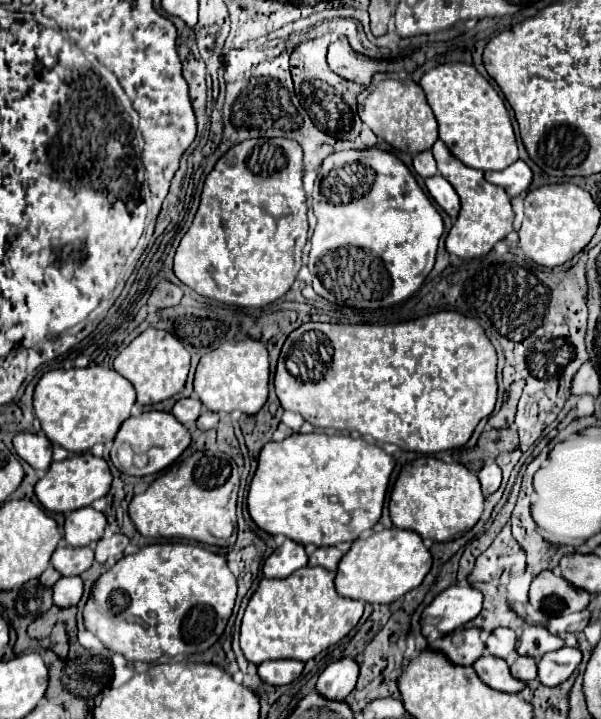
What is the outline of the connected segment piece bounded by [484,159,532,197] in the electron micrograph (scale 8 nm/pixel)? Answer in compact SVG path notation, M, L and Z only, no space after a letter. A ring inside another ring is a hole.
M516 161L510 167L506 167L504 171L486 171L484 177L492 183L492 185L500 185L504 187L504 191L510 197L516 197L524 191L528 191L530 183L532 183L532 171L524 161Z

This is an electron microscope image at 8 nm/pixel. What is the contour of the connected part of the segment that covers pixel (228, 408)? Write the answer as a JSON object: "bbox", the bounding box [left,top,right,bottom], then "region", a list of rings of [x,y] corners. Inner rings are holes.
{"bbox":[194,339,270,415],"region":[[[240,339],[226,341],[200,359],[194,377],[194,391],[210,411],[232,413],[238,409],[246,415],[256,415],[268,401],[268,383],[270,359],[264,343],[256,339]]]}

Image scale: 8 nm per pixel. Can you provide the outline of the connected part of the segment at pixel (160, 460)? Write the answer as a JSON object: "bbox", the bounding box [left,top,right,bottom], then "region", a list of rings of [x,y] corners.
{"bbox":[110,411,190,477],"region":[[[148,411],[138,417],[130,417],[122,423],[112,443],[110,459],[122,473],[144,477],[172,465],[186,451],[188,445],[190,445],[190,431],[172,413]]]}

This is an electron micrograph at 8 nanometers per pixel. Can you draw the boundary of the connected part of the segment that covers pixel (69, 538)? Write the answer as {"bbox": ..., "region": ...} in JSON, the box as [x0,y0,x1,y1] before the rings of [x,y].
{"bbox":[64,507,106,547],"region":[[[82,507],[72,511],[66,517],[64,523],[64,541],[72,547],[84,547],[84,545],[96,545],[104,531],[106,531],[106,515],[92,509],[92,507]]]}

